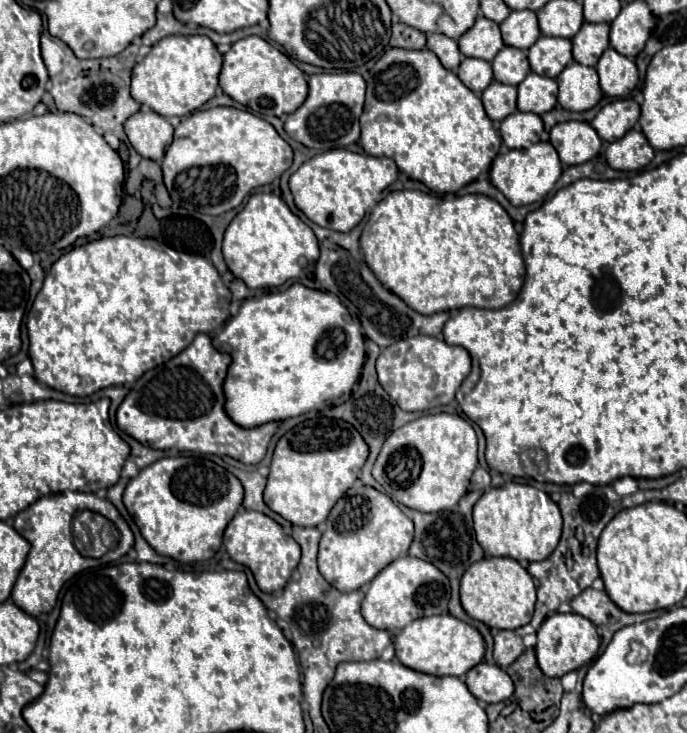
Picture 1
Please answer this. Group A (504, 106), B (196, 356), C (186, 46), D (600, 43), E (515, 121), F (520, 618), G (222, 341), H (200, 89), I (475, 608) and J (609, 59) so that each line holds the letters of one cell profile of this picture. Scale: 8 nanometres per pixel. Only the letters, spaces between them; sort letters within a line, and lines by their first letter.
A
B
C H
D
E
F I
G
J

